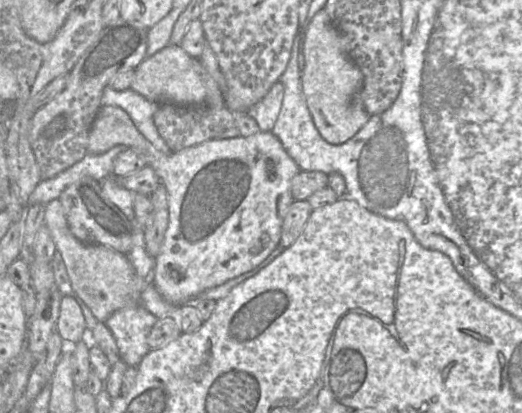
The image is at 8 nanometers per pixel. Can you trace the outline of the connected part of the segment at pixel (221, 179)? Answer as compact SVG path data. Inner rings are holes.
M102 106L97 113L89 133L87 152L94 155L100 155L117 145L123 145L141 156L145 160L146 165L150 166L155 171L156 175L160 179L160 182L163 183L166 188L169 211L168 227L165 232L160 252L154 259L154 268L150 277L150 281L152 281L161 296L170 304L181 306L184 304L192 303L193 298L197 294L207 289L222 285L230 279L236 278L253 270L255 267L261 264L279 245L284 216L288 208L295 201L291 195L292 179L298 172L300 172L300 169L294 160L288 155L278 138L272 132L260 131L249 137L238 136L236 138L223 140L209 140L199 145L185 148L176 153L164 154L157 150L137 130L125 111L119 107Z

